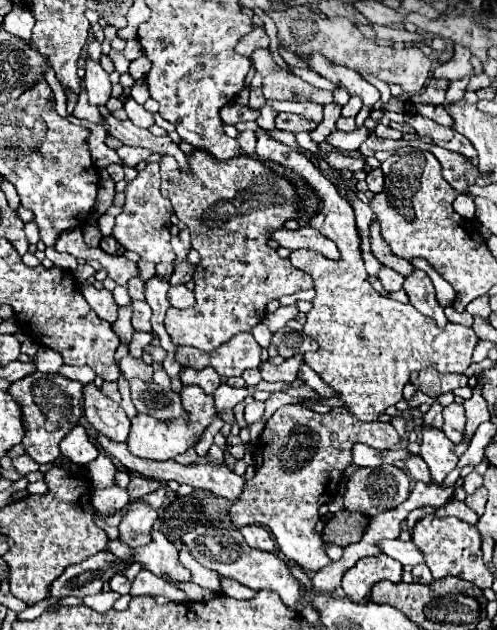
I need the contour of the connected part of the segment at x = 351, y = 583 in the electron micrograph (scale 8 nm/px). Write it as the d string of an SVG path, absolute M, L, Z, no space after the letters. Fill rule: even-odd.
M377 554L377 556L367 556L359 560L353 568L349 568L343 574L341 586L351 600L369 602L371 586L375 586L381 580L401 582L401 574L403 566L397 560L387 558L385 554Z

